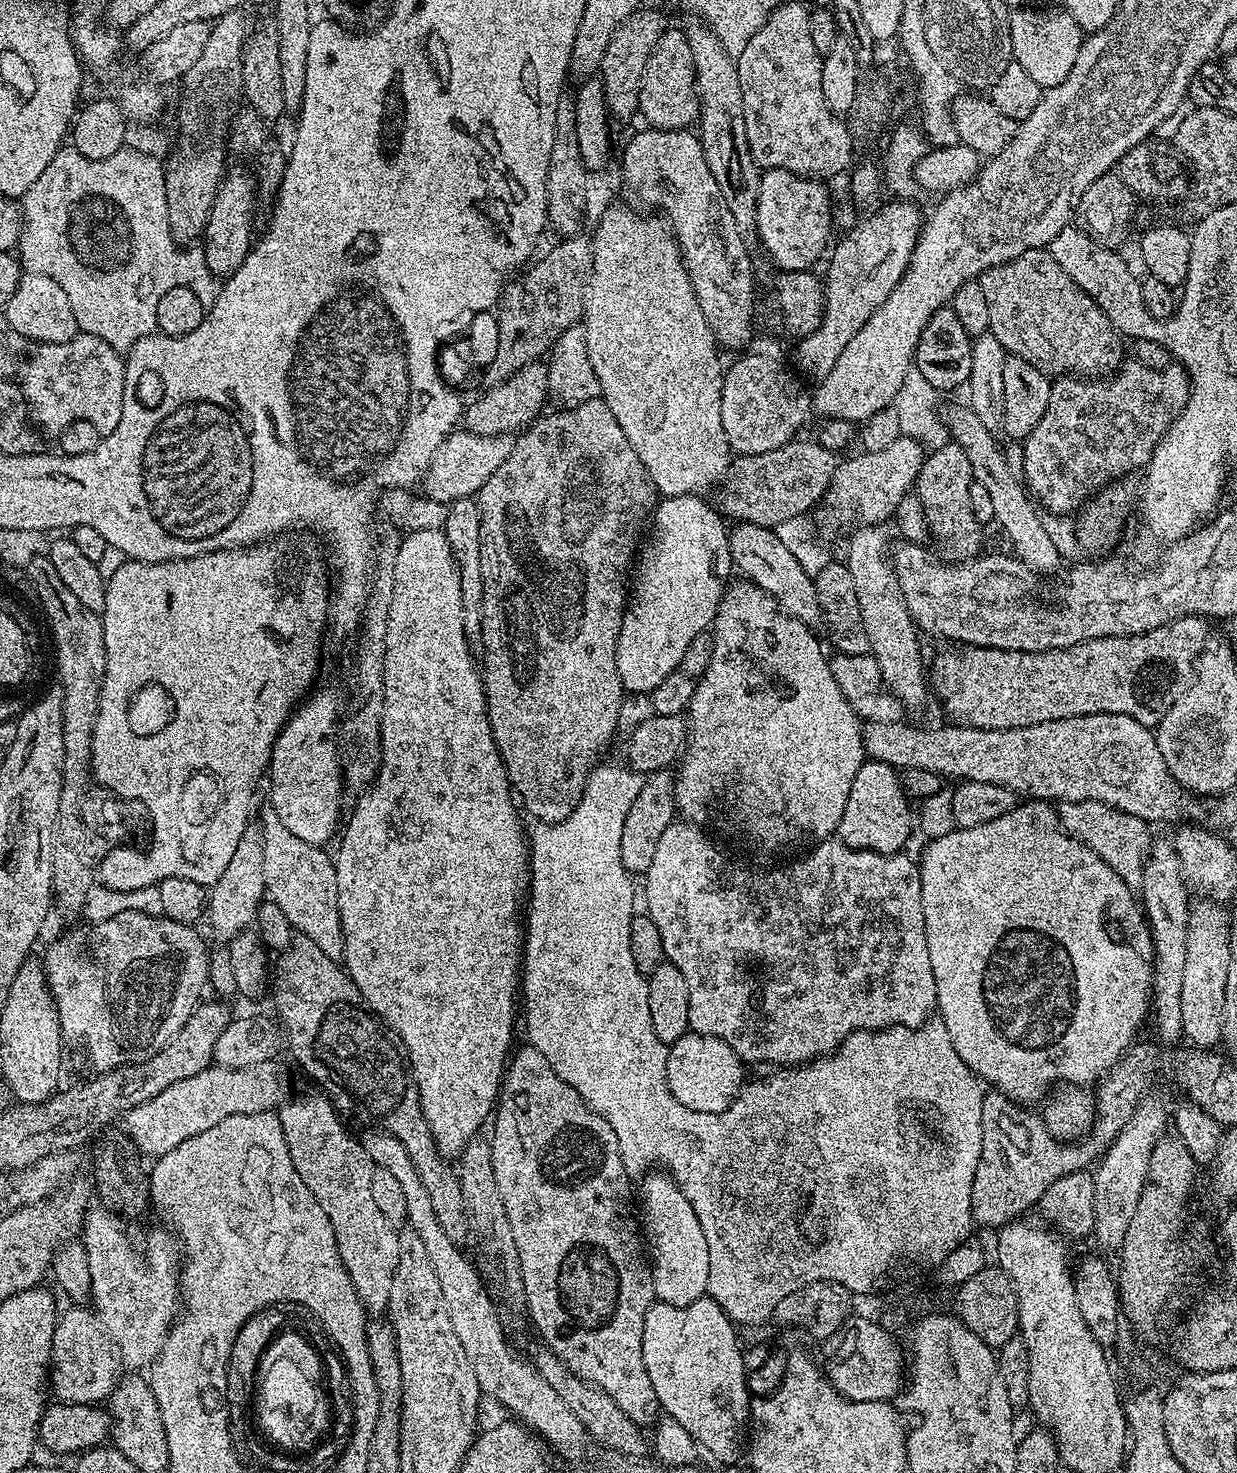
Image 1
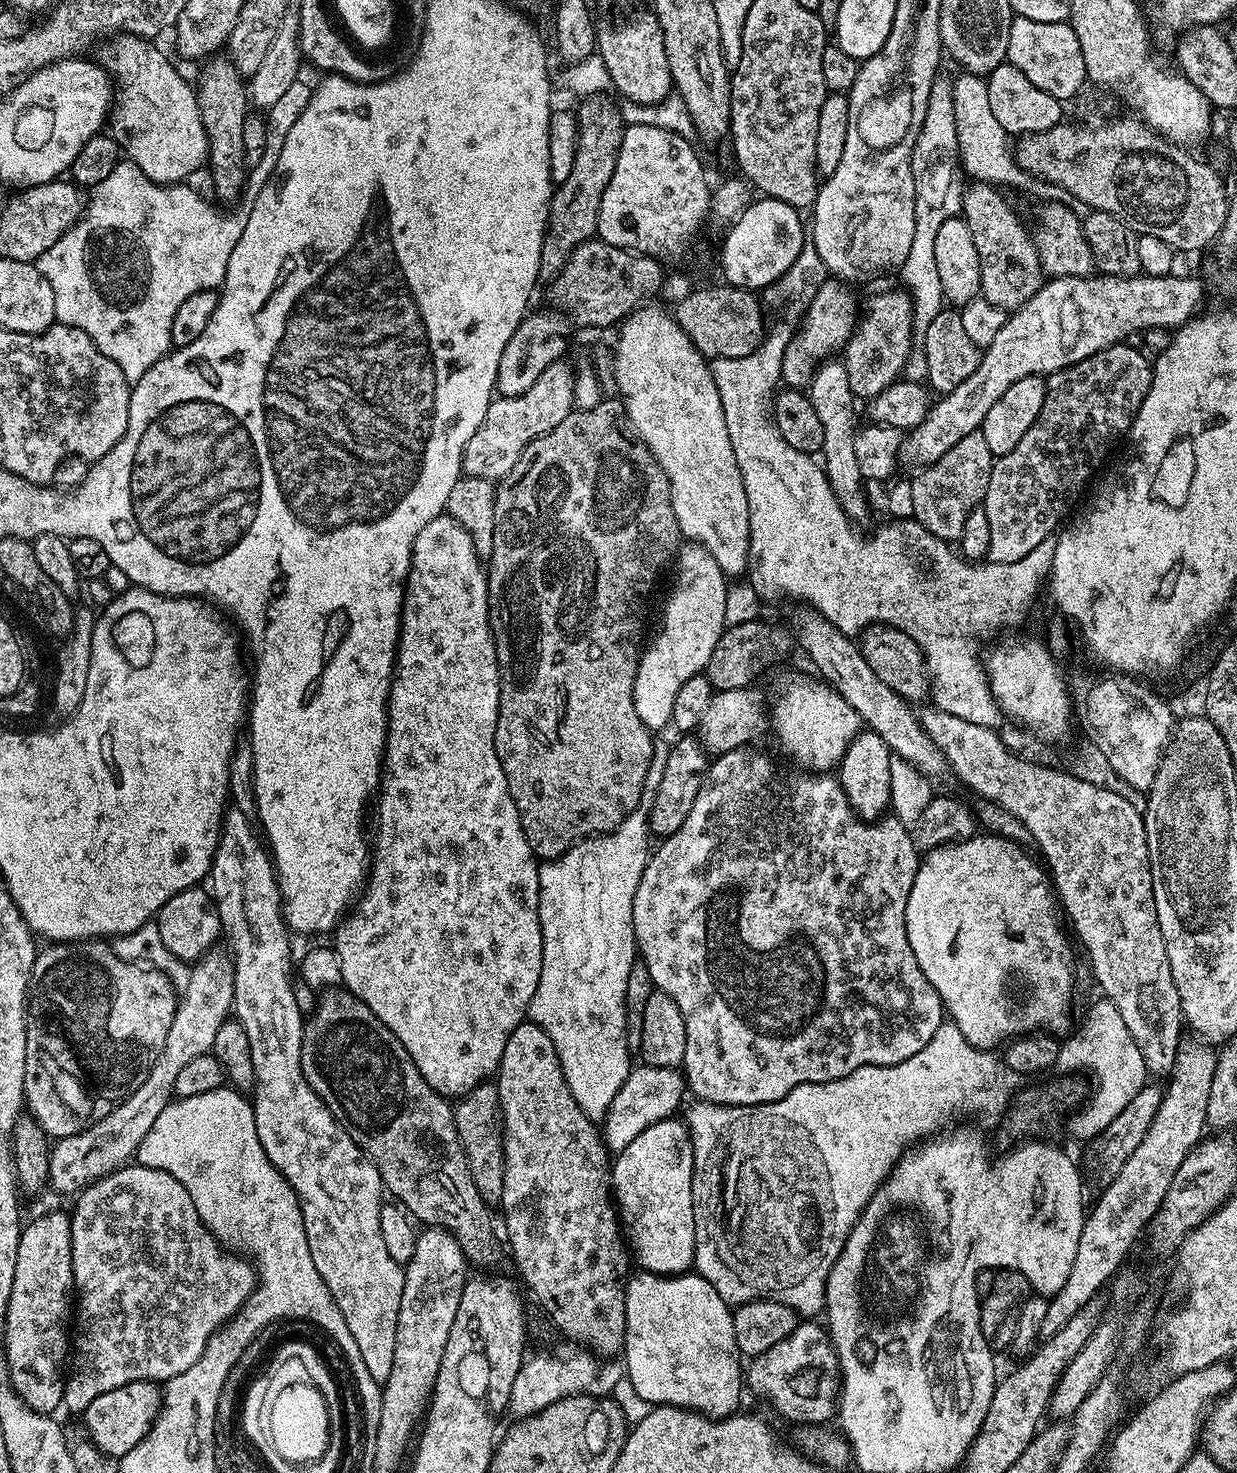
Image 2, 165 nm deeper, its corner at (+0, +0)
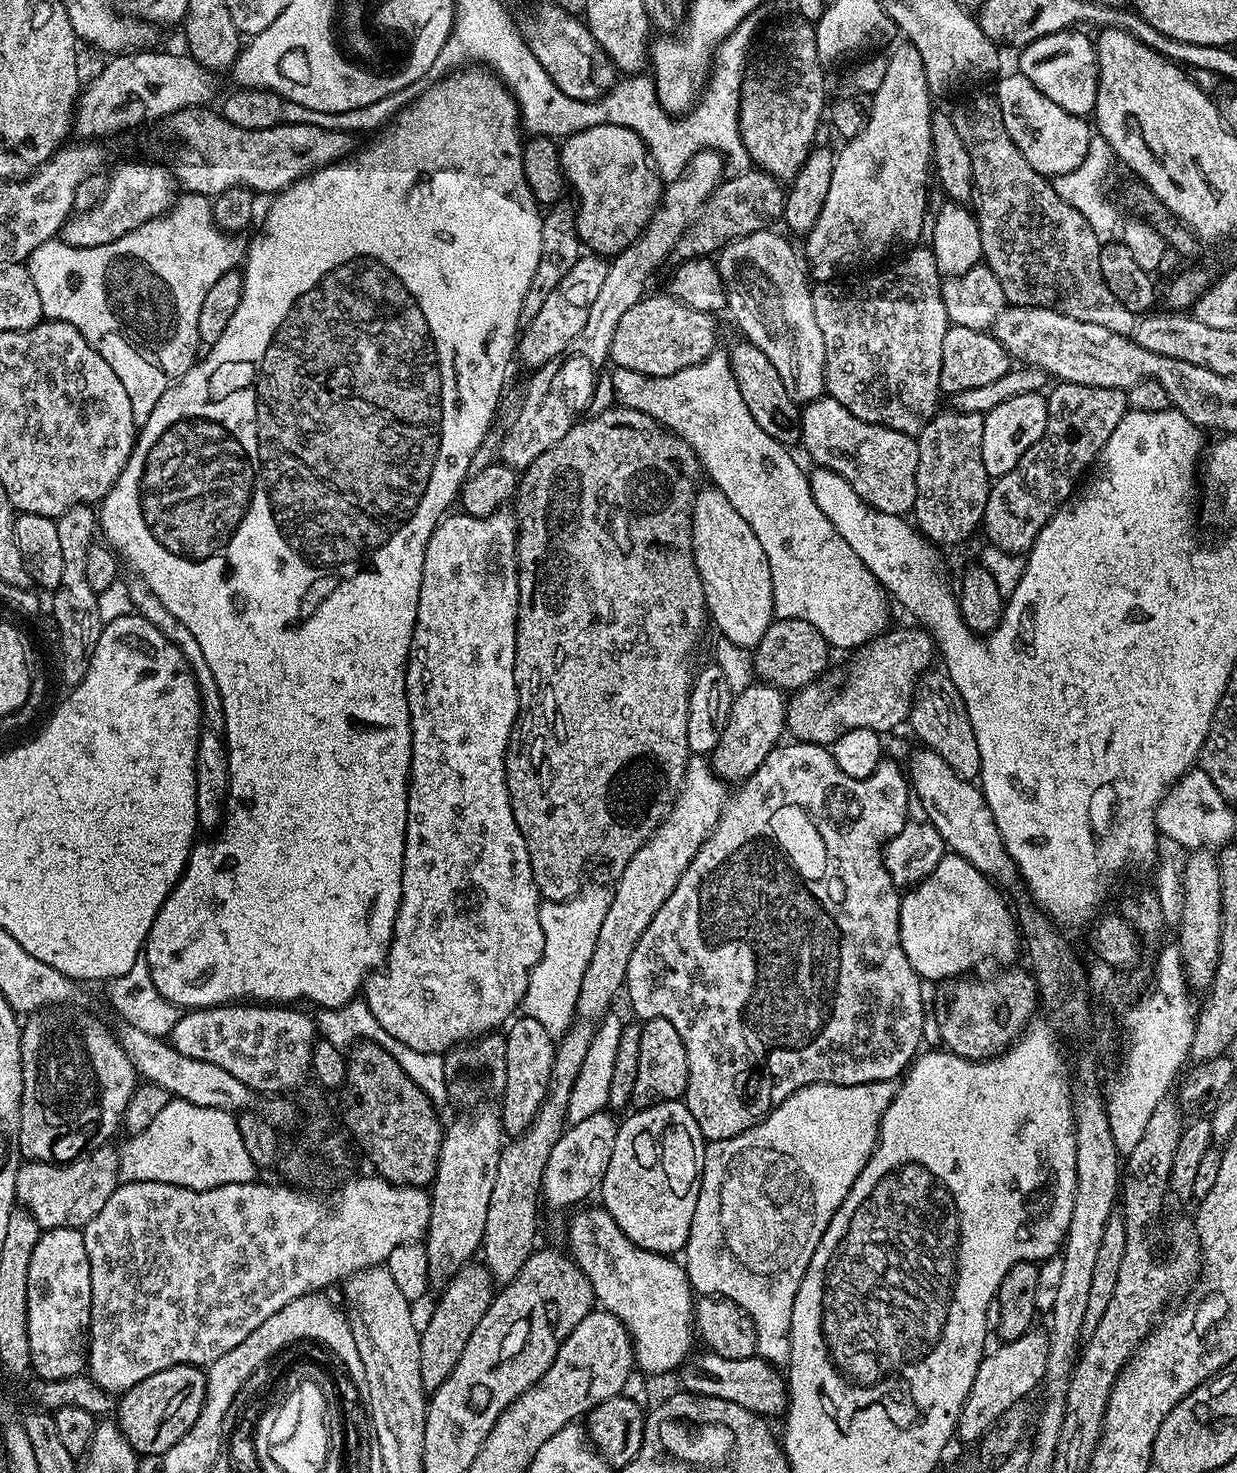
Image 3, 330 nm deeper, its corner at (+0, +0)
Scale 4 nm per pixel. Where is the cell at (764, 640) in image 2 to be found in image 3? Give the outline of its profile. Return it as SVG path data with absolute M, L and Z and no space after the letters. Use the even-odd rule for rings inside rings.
M773 619L772 625L762 634L751 653L755 675L765 684L772 684L781 690L799 690L807 684L815 684L828 668L830 645L810 622L801 620Z

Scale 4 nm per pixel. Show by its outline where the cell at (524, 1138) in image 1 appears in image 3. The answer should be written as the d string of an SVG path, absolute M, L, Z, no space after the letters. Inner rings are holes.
M521 1015L506 1028L506 1086L498 1111L502 1127L509 1137L515 1138L530 1126L546 1098L548 1083L552 1077L556 1044L554 1038L534 1018Z

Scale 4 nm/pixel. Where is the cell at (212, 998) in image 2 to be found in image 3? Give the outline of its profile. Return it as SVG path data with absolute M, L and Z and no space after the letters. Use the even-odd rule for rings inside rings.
M96 1146L87 1154L71 1164L53 1164L47 1160L24 1160L18 1170L16 1179L16 1199L35 1220L40 1223L41 1229L49 1228L79 1228L83 1229L106 1206L106 1198L114 1194L120 1180L120 1153L112 1146Z

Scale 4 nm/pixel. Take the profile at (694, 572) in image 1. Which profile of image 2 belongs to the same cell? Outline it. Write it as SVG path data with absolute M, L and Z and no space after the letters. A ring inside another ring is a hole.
M685 543L681 547L675 561L676 581L668 592L668 601L664 604L664 613L660 616L660 629L652 640L649 648L645 647L640 654L640 664L636 668L634 678L634 710L638 710L638 718L642 718L644 725L650 730L668 728L672 722L674 710L674 697L679 688L689 678L701 675L710 662L710 654L714 654L714 646L718 646L718 638L724 633L726 618L726 596L730 584L724 571L699 544Z

